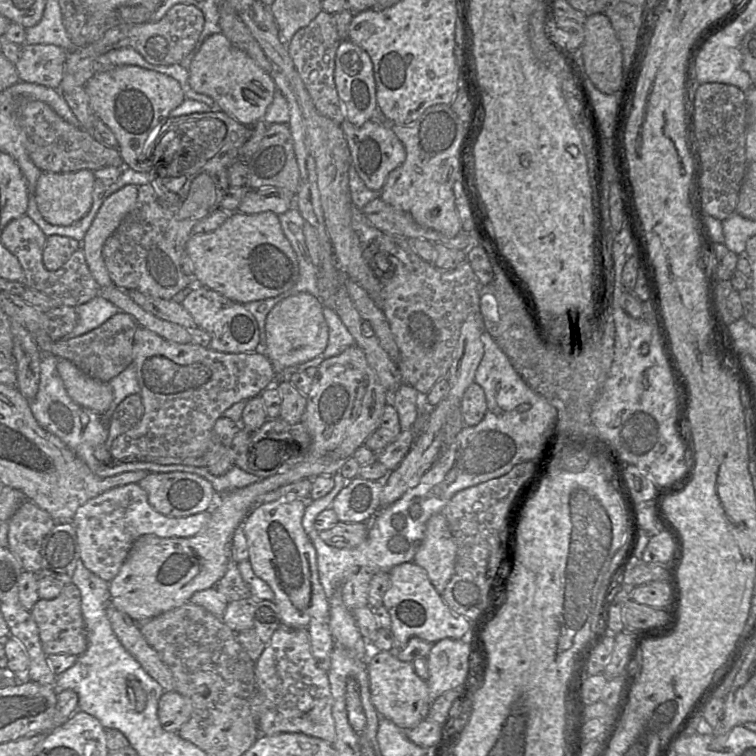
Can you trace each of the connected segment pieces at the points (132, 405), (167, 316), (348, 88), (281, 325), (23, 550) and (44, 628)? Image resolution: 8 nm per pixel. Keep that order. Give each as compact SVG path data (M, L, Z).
M132 394L127 396L117 406L108 421L108 437L103 445L111 449L112 442L121 434L135 427L142 419L144 407L141 396Z
M137 290L124 291L135 303L157 318L179 324L187 329L196 327L192 316L181 303L177 303L172 299L152 297Z
M348 38L341 41L336 52L335 84L338 95L344 103L345 119L356 126L372 120L378 108L373 63L369 54Z
M307 292L291 295L277 303L265 321L266 353L276 369L286 369L307 362L326 349L328 325L323 316L323 303L319 297Z
M25 500L7 523L9 549L24 571L40 574L42 541L59 522L32 501Z
M66 584L56 598L39 599L30 612L37 624L42 648L46 655L80 656L85 652L88 641L81 610L81 592L75 584Z

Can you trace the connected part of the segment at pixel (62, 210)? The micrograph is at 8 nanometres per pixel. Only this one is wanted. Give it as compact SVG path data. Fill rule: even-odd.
M89 169L68 173L42 171L35 189L35 200L39 212L50 224L60 226L73 224L83 218L90 210L94 182L94 173Z

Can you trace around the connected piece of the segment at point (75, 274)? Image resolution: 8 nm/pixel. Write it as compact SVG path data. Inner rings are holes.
M27 215L10 221L4 228L1 240L3 245L19 260L23 269L22 284L25 287L43 292L52 299L55 306L76 307L82 305L99 293L100 286L92 276L82 248L77 249L57 270L50 271L43 264L43 250L47 236Z

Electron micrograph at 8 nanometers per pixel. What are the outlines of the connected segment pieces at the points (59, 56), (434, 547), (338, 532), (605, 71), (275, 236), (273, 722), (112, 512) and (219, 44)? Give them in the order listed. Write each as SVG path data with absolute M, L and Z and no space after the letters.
M24 44L16 69L19 80L57 89L65 71L67 51L52 44Z
M442 513L426 522L424 539L413 562L422 567L435 589L442 595L454 573L457 546Z
M338 522L328 530L319 532L319 537L327 545L338 549L352 549L359 546L368 536L369 522Z
M602 12L587 16L584 30L580 53L589 79L605 94L619 91L623 55L610 19Z
M271 212L257 214L229 213L225 222L212 232L192 234L185 245L197 284L207 287L240 304L265 300L290 289L299 277L296 253L285 237L278 215Z
M278 627L255 662L255 682L260 734L301 733L333 744L336 729L330 683L327 672L317 666L311 653L307 629Z
M130 483L107 490L87 501L77 509L71 523L77 534L80 560L88 570L110 583L140 536L193 537L207 525L209 518L210 512L207 511L186 517L165 516L150 505L145 491L138 483Z
M223 33L209 35L201 44L188 68L189 85L212 98L218 109L243 125L263 119L277 90L269 73L247 53L233 45Z

